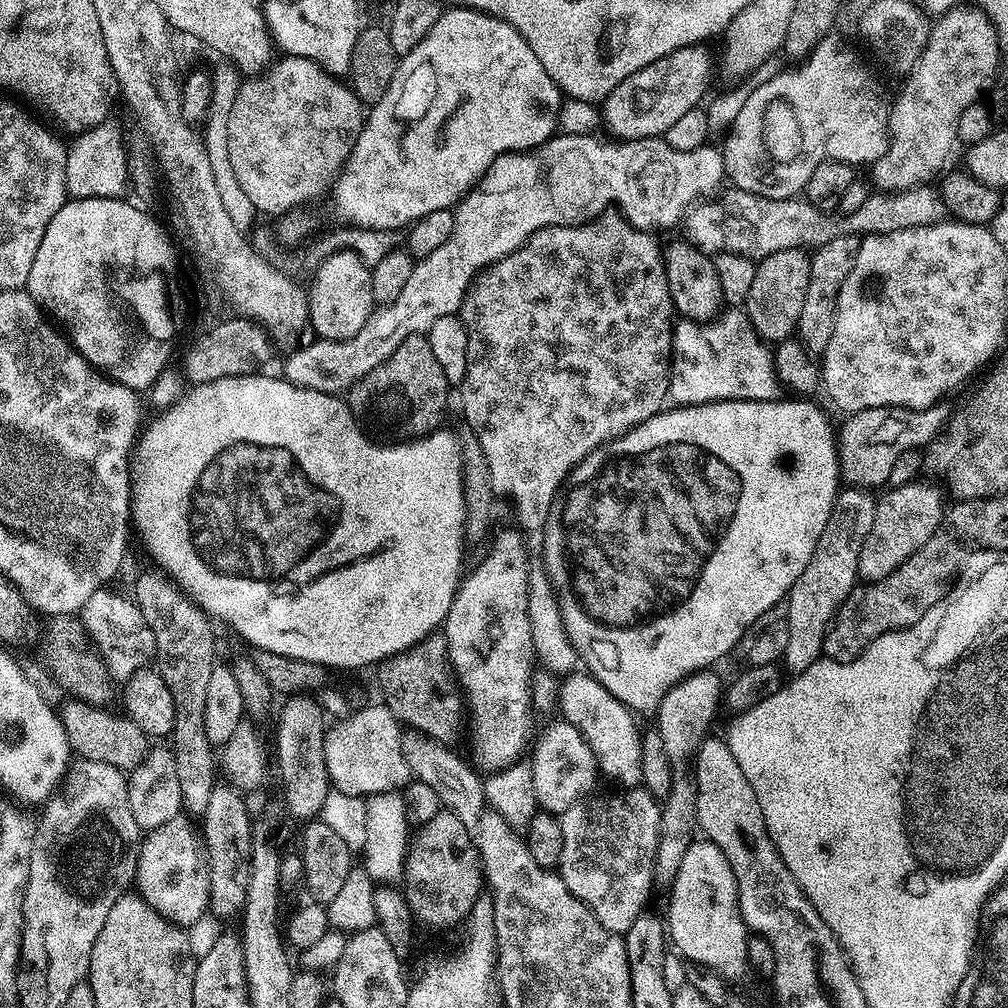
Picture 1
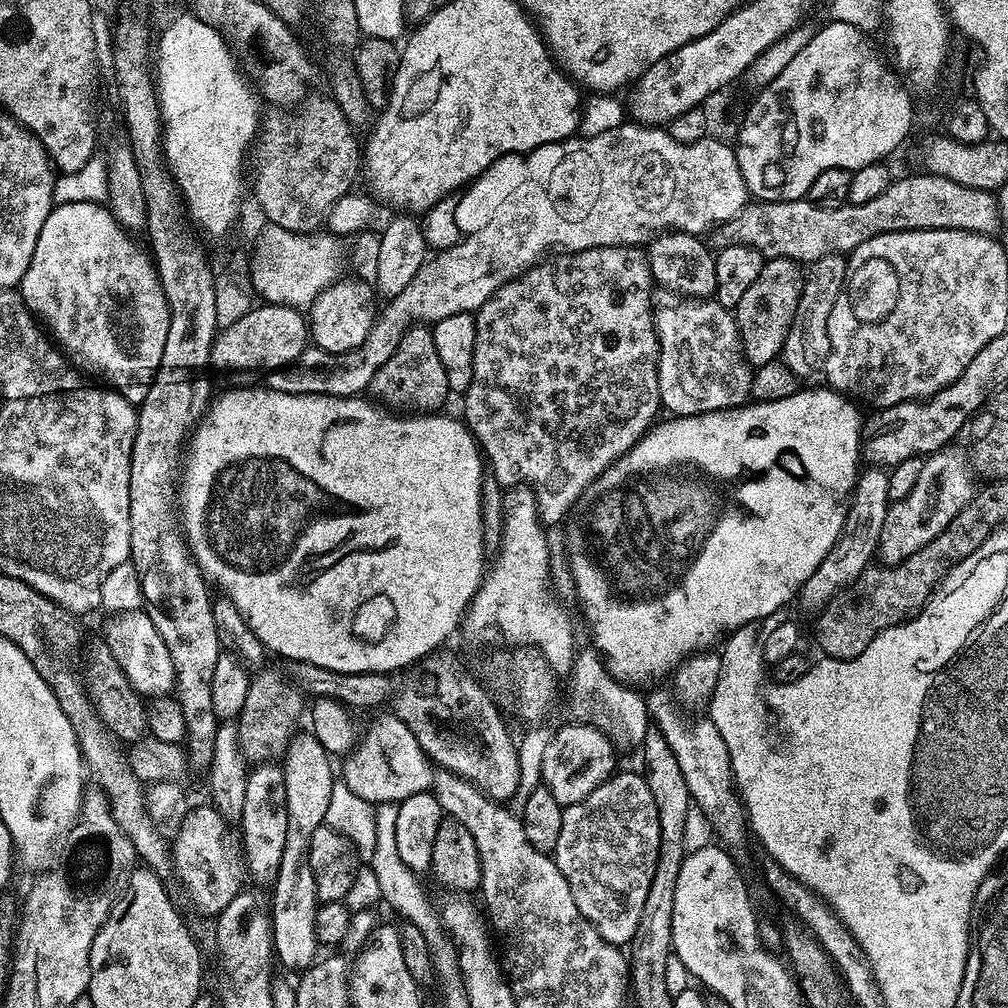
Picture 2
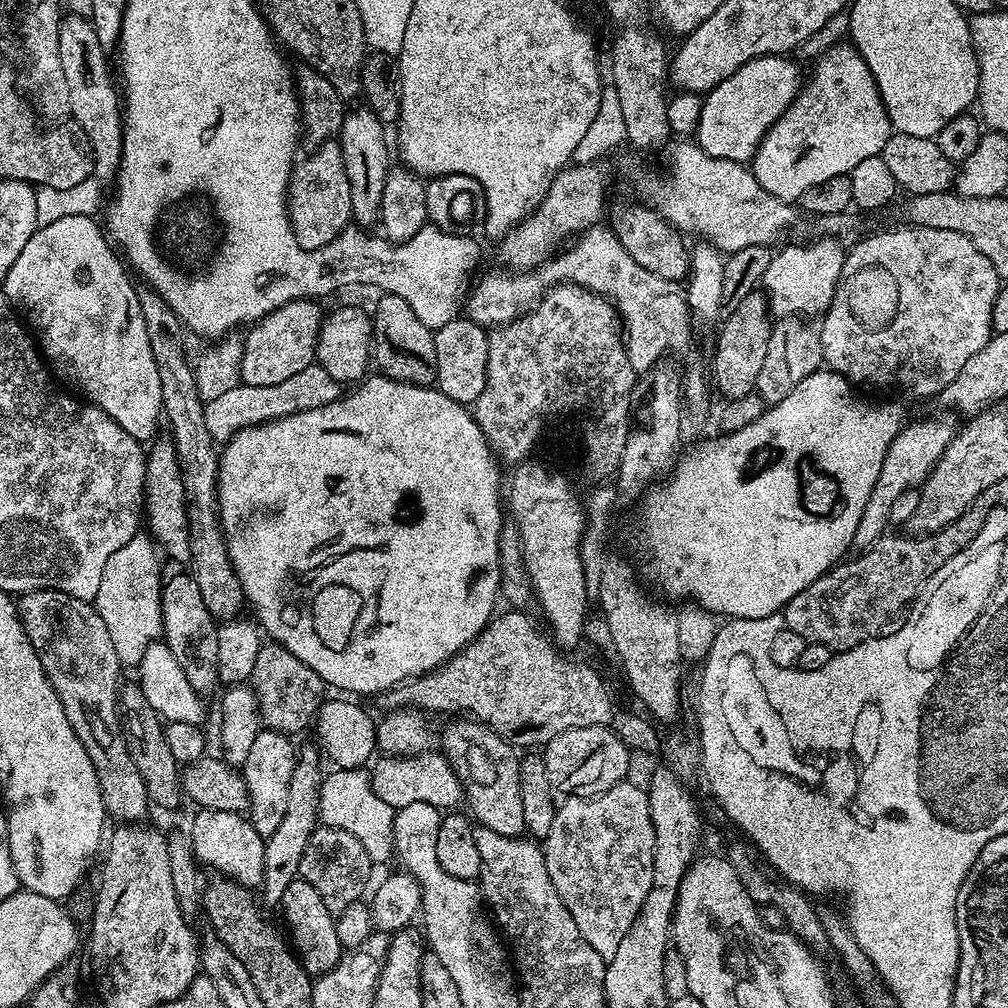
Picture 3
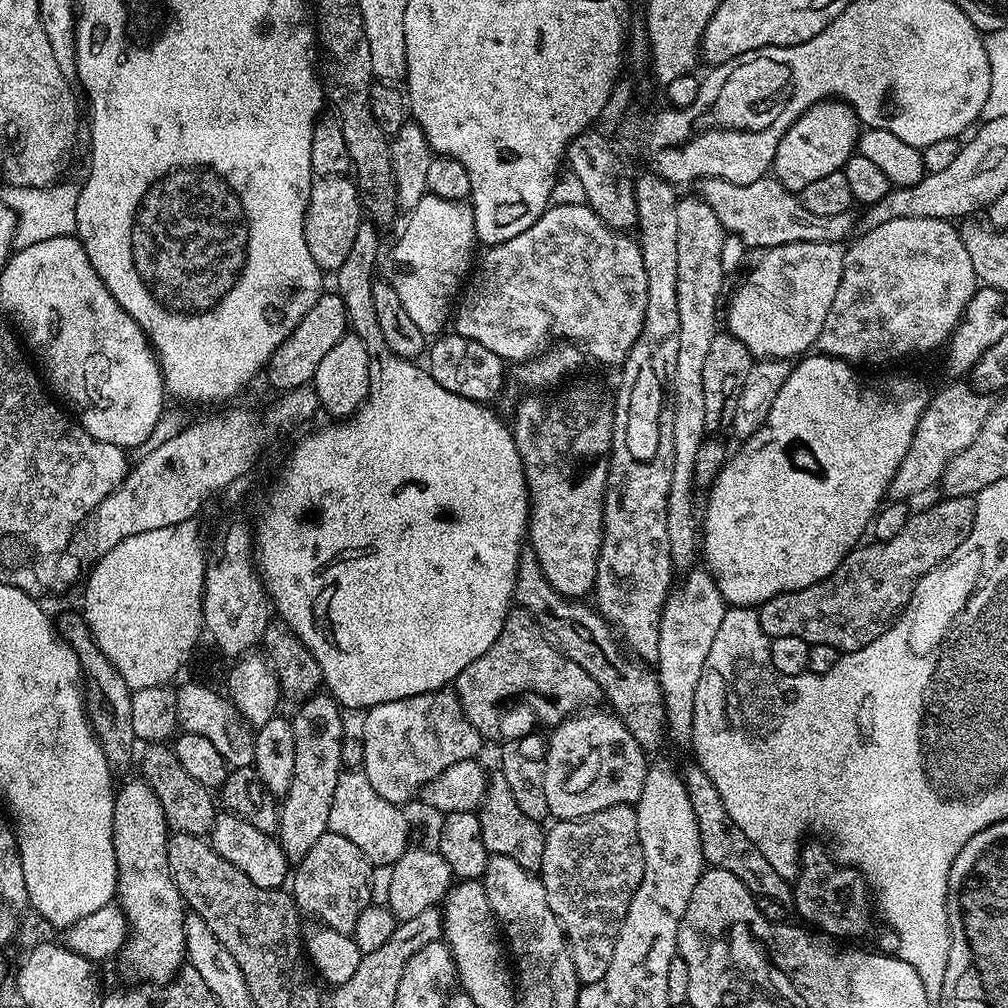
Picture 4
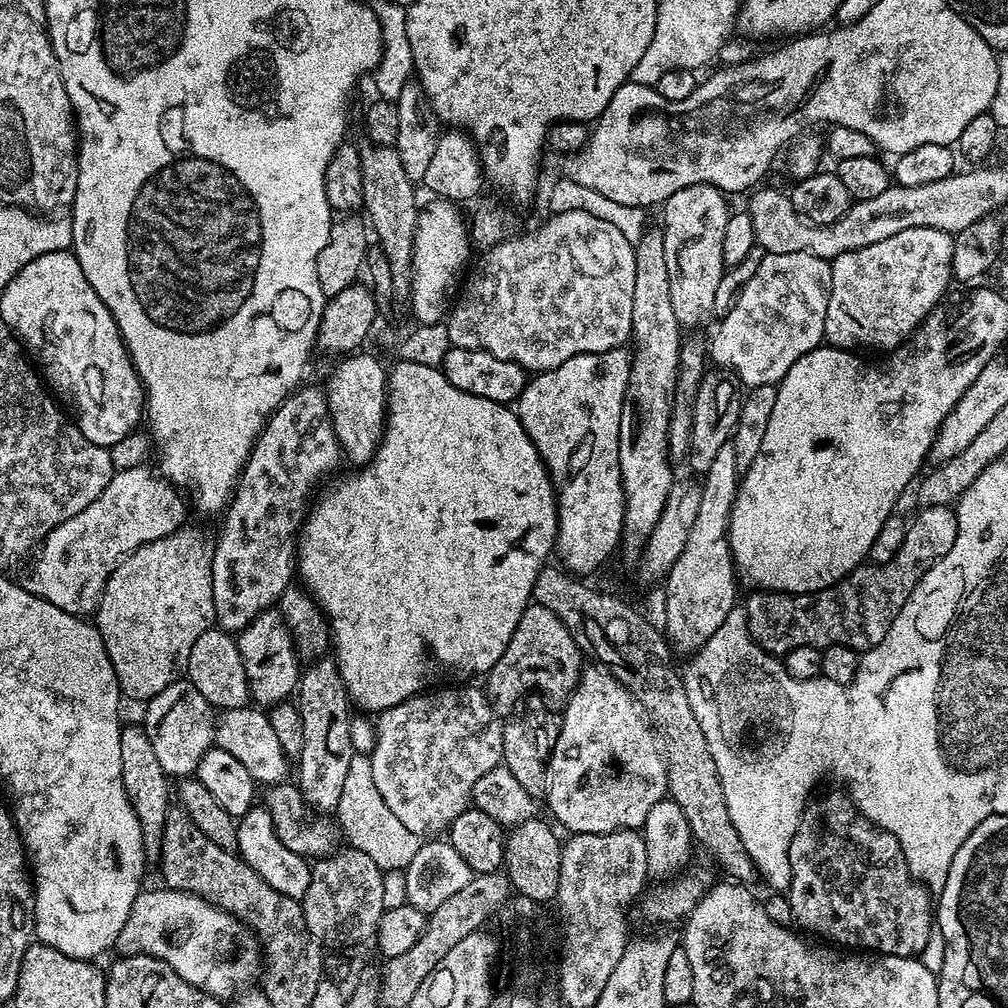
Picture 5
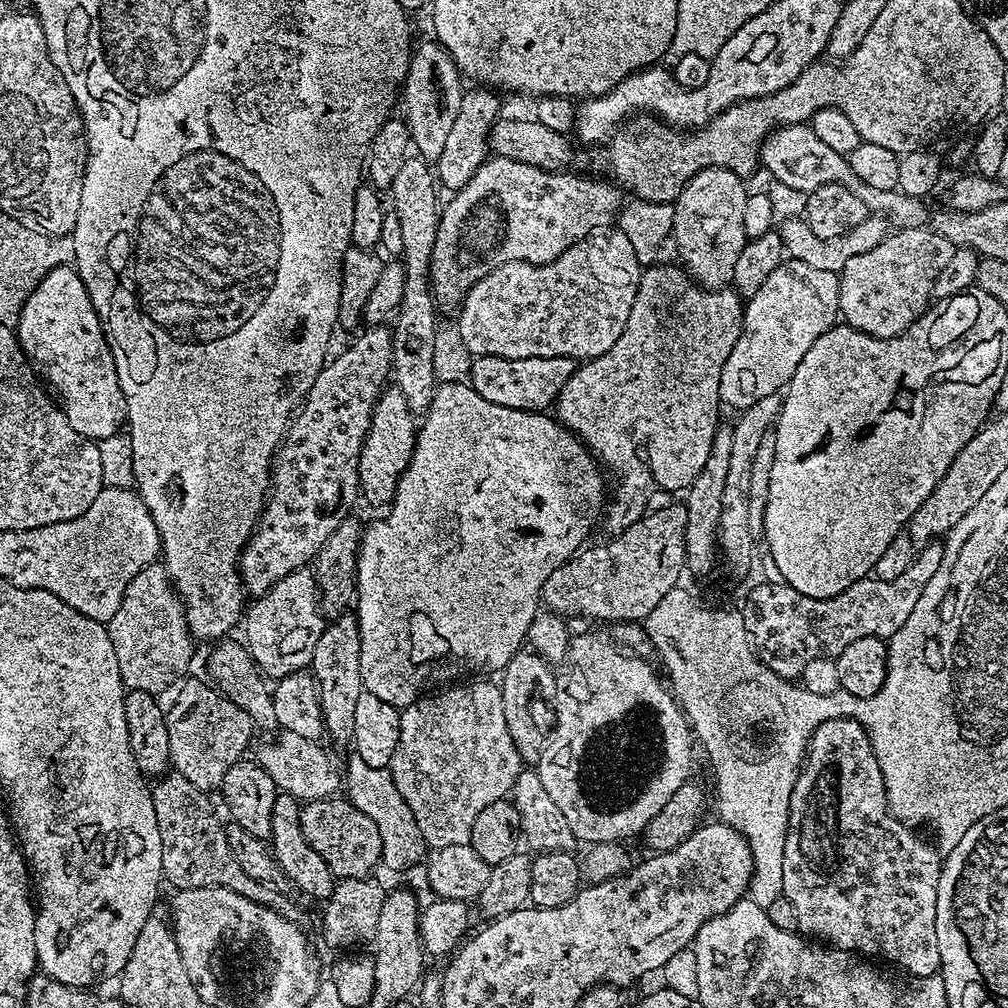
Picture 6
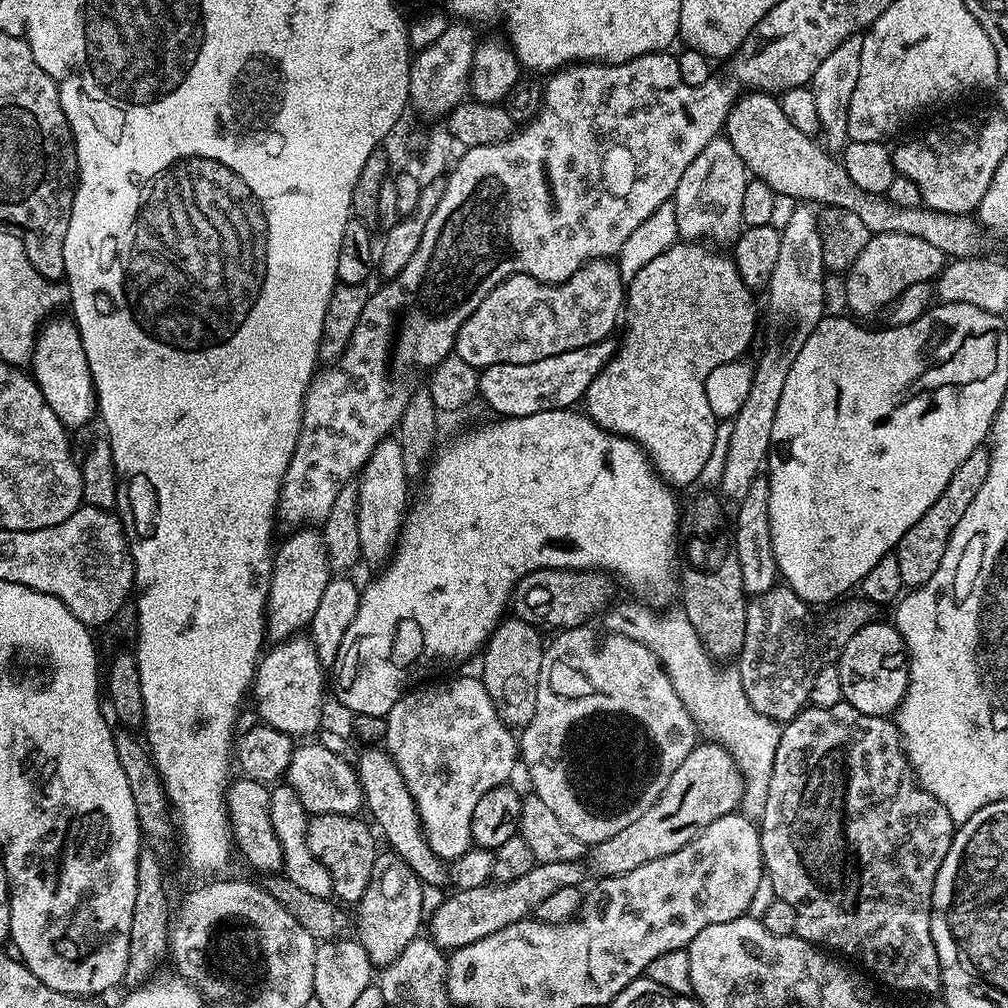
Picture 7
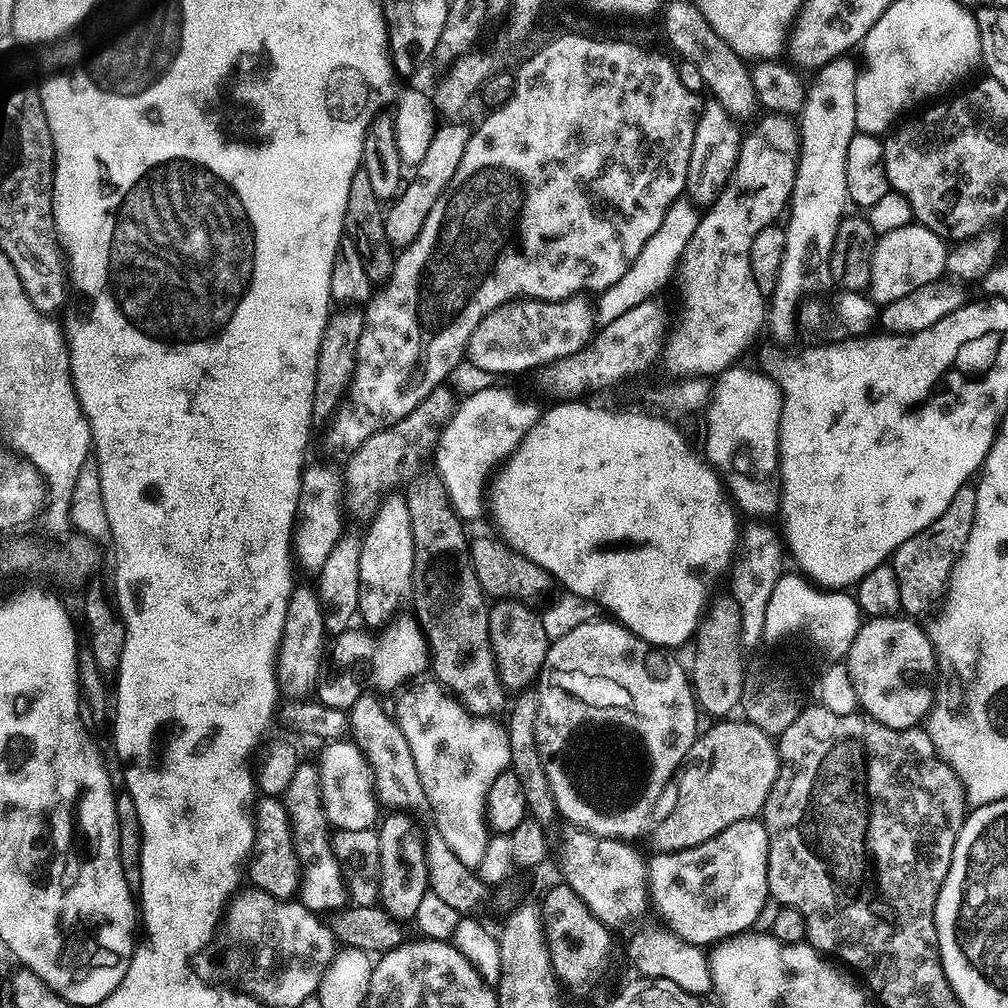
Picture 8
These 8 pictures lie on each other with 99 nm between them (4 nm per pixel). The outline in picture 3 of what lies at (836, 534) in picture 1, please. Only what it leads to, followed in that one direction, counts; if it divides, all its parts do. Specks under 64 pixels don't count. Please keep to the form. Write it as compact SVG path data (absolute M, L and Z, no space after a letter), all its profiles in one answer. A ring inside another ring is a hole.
M952 414L944 415L948 416L932 416L929 420L918 420L914 424L907 423L901 427L899 434L894 438L894 442L890 442L890 450L886 450L886 458L882 458L882 470L878 470L878 480L874 482L874 490L870 490L870 502L866 502L866 510L862 510L862 518L858 518L858 530L852 539L852 543L857 549L867 550L871 548L875 540L879 540L889 531L890 506L894 506L895 500L902 495L903 491L923 484L924 479L934 470L938 458L942 458L946 446L950 446L950 442L956 437L958 431L957 417Z

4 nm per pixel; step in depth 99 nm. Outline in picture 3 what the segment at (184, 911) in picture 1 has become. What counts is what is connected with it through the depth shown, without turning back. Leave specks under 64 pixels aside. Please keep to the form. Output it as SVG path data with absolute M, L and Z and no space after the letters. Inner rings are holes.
M199 809L192 820L192 855L205 869L213 868L213 873L229 880L236 880L243 888L259 889L264 870L265 837L254 830L247 815L226 810Z

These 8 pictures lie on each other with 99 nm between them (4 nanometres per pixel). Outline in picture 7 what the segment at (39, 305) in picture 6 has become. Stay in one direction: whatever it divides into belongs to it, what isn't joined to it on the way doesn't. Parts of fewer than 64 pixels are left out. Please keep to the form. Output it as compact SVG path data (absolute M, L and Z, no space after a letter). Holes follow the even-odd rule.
M67 315L66 317L59 316L49 319L36 333L36 345L32 347L30 372L42 390L42 398L48 400L50 410L54 410L54 414L65 428L75 430L83 424L90 423L92 416L94 420L97 415L96 388L92 385L90 366L86 362L82 338L76 328L75 319Z

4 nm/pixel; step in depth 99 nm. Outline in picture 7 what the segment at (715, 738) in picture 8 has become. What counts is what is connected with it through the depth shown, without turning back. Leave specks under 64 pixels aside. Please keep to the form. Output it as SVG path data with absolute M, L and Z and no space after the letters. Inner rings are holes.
M715 742L697 743L692 752L686 754L682 766L678 766L678 770L674 770L666 790L662 790L662 794L654 802L654 806L650 806L650 810L646 810L646 814L642 814L642 818L630 822L630 826L618 830L618 834L591 845L586 856L588 868L596 878L621 876L630 870L638 870L638 866L646 866L646 862L654 862L654 858L666 858L666 854L674 854L678 850L682 850L682 846L686 846L686 842L693 840L698 833L705 832L710 823L724 817L726 813L735 811L741 805L743 796L744 777L727 749Z

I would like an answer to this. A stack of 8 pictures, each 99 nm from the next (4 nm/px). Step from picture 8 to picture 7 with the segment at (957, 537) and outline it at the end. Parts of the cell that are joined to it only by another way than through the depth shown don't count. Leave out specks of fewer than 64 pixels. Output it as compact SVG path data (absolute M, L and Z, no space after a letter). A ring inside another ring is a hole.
M981 446L974 450L974 454L970 454L970 458L966 458L966 462L962 462L962 466L958 466L958 470L954 470L954 478L946 482L946 490L942 490L938 502L934 502L934 506L930 506L930 510L926 510L926 514L922 514L922 518L914 522L910 530L906 530L894 549L905 589L915 590L930 582L934 570L938 570L942 562L942 554L946 554L946 546L954 534L954 526L962 522L962 514L966 514L970 502L974 502L974 494L982 490L986 474L990 474L990 452L987 447Z

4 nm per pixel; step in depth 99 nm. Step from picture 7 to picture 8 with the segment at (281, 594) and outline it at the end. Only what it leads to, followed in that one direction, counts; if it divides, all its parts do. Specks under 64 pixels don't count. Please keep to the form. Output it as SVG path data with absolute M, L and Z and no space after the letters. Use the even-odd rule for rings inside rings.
M309 465L300 482L300 500L297 508L296 525L292 531L293 559L300 567L312 574L317 573L330 551L344 534L342 529L343 479L341 473L328 466Z

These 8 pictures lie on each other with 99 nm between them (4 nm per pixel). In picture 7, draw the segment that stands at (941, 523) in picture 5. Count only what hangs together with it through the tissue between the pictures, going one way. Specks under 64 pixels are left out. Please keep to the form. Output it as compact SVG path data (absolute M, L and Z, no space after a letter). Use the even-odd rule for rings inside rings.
M787 586L771 588L769 592L749 599L746 637L736 657L736 668L754 710L766 714L777 723L785 724L807 707L818 670L827 664L835 664L846 642L850 642L850 638L854 638L862 626L877 619L877 605L863 598L847 600L821 611L824 613L819 616L816 613L819 611L805 604ZM766 667L768 672L764 672Z

